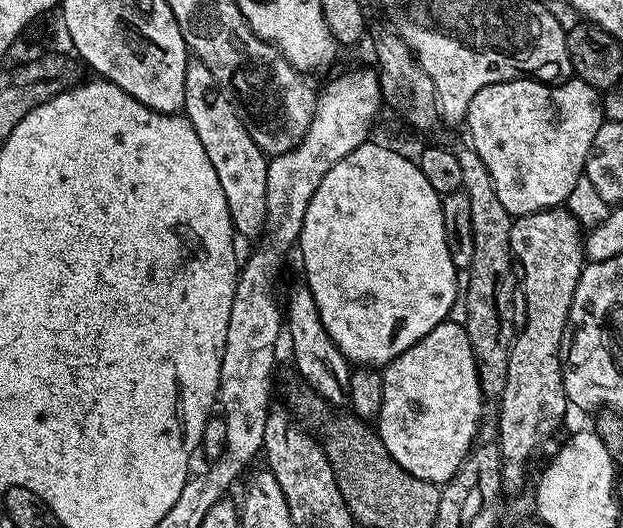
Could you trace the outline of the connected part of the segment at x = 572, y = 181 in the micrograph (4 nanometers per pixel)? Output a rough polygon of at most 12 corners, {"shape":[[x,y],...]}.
{"shape":[[572,76],[481,88],[465,127],[505,212],[553,210],[604,120]]}

